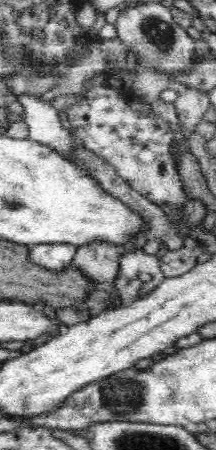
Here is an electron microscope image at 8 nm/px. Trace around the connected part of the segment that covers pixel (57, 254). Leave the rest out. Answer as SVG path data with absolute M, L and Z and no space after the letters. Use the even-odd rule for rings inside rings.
M73 243L35 244L29 246L30 260L48 270L63 272L72 266L73 257L77 253L77 246Z

